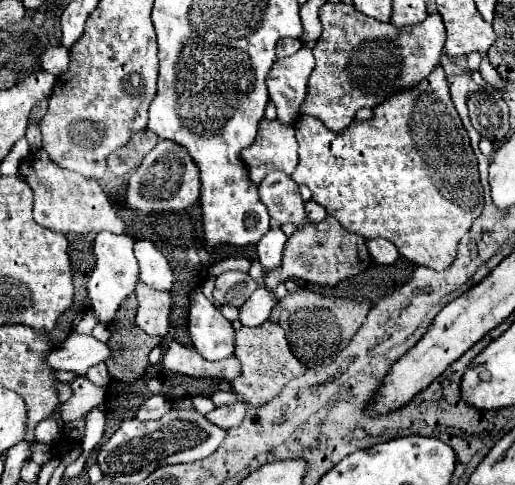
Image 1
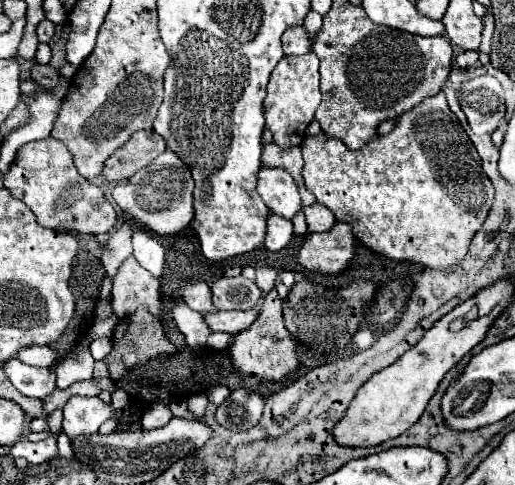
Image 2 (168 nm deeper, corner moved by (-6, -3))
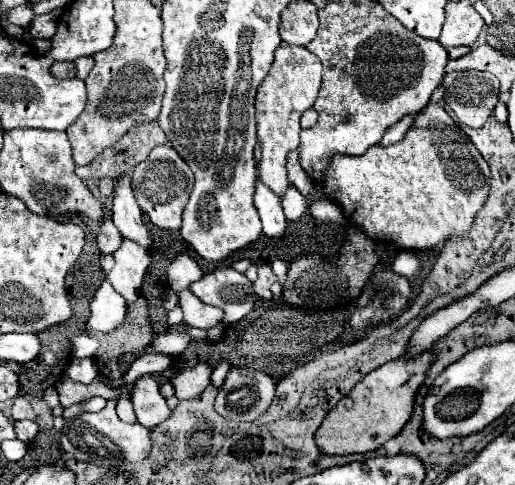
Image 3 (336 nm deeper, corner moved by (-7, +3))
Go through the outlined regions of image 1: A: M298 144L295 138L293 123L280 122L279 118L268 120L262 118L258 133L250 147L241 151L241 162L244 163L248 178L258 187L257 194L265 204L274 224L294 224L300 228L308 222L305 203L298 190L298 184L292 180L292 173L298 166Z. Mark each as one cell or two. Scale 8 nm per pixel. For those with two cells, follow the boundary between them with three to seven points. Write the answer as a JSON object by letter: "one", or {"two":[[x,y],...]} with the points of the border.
{"A":{"two":[[290,176],[281,171],[272,171],[259,182],[258,186]]}}

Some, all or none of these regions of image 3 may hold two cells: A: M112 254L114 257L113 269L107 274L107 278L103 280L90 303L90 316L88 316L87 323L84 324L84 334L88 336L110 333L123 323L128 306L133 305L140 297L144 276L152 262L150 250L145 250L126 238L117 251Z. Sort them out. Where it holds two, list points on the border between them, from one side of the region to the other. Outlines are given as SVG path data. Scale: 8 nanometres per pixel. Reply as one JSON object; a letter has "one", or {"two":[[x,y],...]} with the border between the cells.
{"A":{"two":[[107,277],[107,280],[122,296],[127,306]]}}

